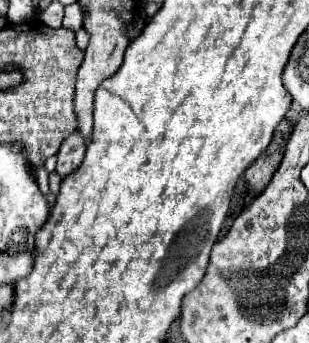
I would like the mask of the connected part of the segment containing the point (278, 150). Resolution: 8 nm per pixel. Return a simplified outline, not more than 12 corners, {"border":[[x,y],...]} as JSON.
{"border":[[290,122],[276,126],[268,150],[246,170],[250,192],[260,194],[284,156]]}

